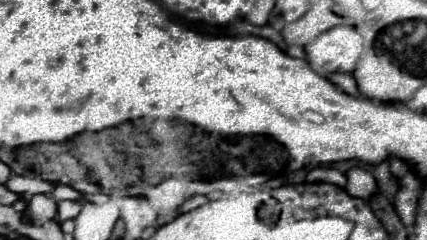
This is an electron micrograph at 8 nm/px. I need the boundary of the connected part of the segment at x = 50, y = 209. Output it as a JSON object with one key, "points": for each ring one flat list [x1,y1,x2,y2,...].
{"points":[[36,194,28,204,28,212,38,220,48,220,58,216,58,202,46,194]]}

